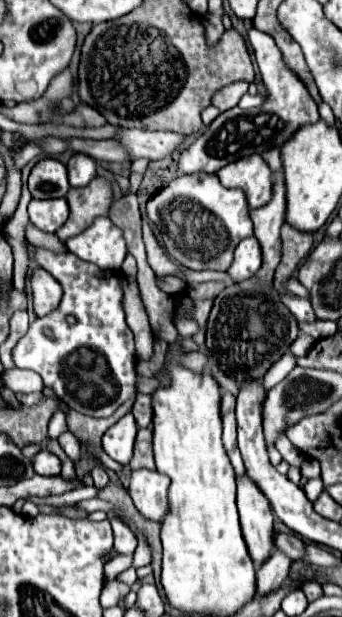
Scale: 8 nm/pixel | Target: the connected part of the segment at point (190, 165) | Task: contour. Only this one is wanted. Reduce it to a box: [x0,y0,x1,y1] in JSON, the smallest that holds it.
[180,28,320,174]

